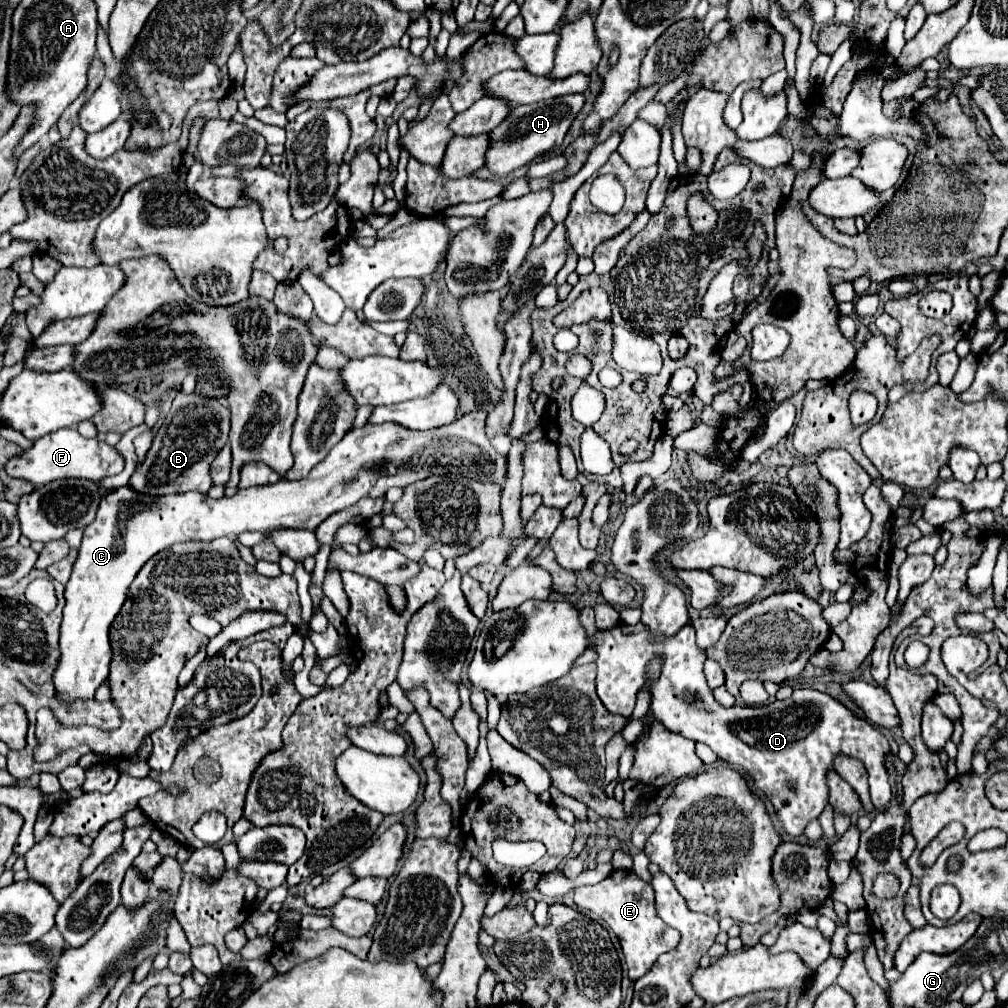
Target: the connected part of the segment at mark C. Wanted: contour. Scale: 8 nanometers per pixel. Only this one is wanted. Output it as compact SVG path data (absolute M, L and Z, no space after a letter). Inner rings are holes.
M477 410L471 414L465 414L457 424L457 428L437 428L437 430L411 430L401 424L383 422L383 424L365 424L361 428L351 428L345 438L335 444L329 452L329 456L317 464L307 478L289 482L279 480L271 486L253 486L247 490L237 490L235 496L227 498L209 498L199 492L183 492L183 494L169 494L169 496L149 496L135 492L131 486L121 486L117 490L111 490L109 496L101 498L97 516L93 524L85 528L83 542L79 548L77 562L73 566L73 574L65 586L65 608L63 608L63 622L61 622L61 658L57 666L57 674L53 674L53 684L61 698L73 700L73 698L93 698L95 690L107 680L109 666L113 658L113 648L109 640L109 628L119 614L123 602L127 600L127 592L131 582L135 580L141 566L155 556L157 552L177 544L177 542L191 542L191 540L203 540L211 542L221 536L239 536L241 532L275 532L275 530L315 530L327 516L337 512L339 508L347 508L355 504L357 500L369 496L379 498L383 496L391 486L409 486L417 480L425 480L435 474L443 472L457 472L463 476L469 476L477 482L493 482L503 488L507 480L507 454L499 454L489 438L485 436L485 412ZM439 440L453 440L453 446L435 446Z

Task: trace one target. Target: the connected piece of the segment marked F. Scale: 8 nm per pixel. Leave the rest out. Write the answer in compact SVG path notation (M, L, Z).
M63 428L61 432L53 432L35 440L31 450L25 450L21 456L11 458L7 464L7 474L15 478L23 478L33 482L35 486L61 480L61 478L85 478L89 482L101 482L107 476L115 476L125 468L125 458L117 452L117 448L83 438L75 428Z

